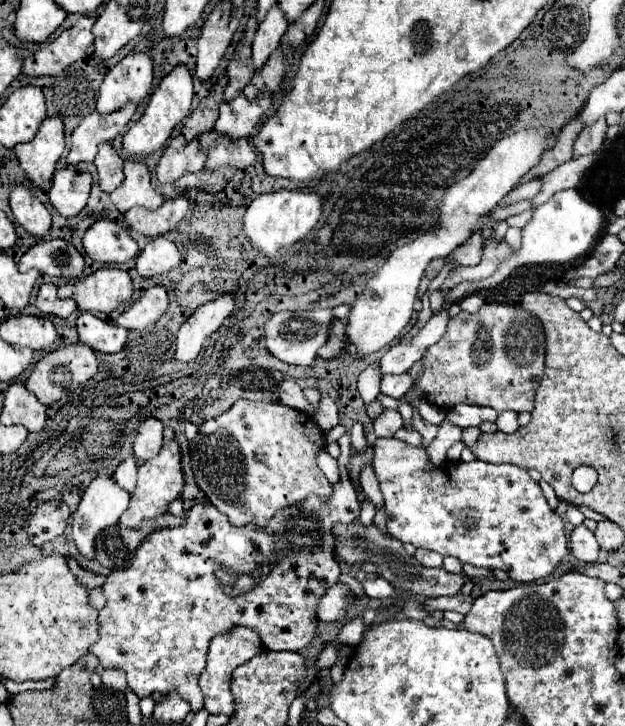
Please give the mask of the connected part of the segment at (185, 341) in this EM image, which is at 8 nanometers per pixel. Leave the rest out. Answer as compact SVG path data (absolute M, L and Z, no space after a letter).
M220 294L218 298L198 306L194 314L178 330L176 360L180 362L194 360L202 350L204 340L232 314L234 308L236 308L234 294Z

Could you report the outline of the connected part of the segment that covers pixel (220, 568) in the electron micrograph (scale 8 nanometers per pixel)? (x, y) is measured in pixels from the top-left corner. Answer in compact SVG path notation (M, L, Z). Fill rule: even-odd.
M345 434L338 439L340 456L340 482L332 484L328 498L308 496L300 506L286 506L272 516L268 526L234 526L212 504L196 504L188 510L184 524L174 528L158 528L152 532L134 552L132 562L126 568L108 574L104 584L106 606L100 610L100 640L90 646L90 652L100 658L104 668L116 666L126 672L128 686L146 698L152 692L178 690L186 698L192 710L202 710L204 696L198 688L198 678L206 666L206 654L210 640L234 626L250 626L260 636L268 650L302 650L316 636L316 602L324 592L338 582L340 566L334 556L332 524L354 522L360 514L360 502L352 488L346 468L351 455L351 439ZM248 576L250 586L244 592L236 592L238 578Z

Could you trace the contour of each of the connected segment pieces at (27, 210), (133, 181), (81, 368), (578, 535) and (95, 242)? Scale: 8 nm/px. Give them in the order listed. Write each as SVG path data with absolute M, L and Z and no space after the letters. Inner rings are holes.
M24 184L14 186L14 190L10 192L10 208L16 222L30 234L42 238L50 230L50 210Z
M126 160L124 176L126 176L124 182L110 192L110 198L120 212L130 210L132 206L144 206L150 210L162 206L164 196L158 190L154 190L150 180L150 170L144 162Z
M76 342L76 344L64 344L48 354L44 354L36 364L32 374L26 380L26 388L42 402L42 404L52 404L56 400L60 400L66 392L74 390L78 384L88 382L94 374L98 372L98 362L96 362L96 354L90 346L84 346L84 342Z
M584 524L576 526L570 534L570 550L572 556L580 562L594 562L600 554L600 546L594 538L594 532L590 532Z
M96 220L84 234L86 254L102 264L122 264L138 254L138 244L128 230L114 220Z

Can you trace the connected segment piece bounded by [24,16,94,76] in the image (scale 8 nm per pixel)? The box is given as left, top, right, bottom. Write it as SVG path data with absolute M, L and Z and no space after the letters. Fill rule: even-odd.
M80 16L72 28L62 30L54 40L28 56L24 60L24 72L28 76L54 76L84 58L86 48L94 42L92 26L92 16Z

